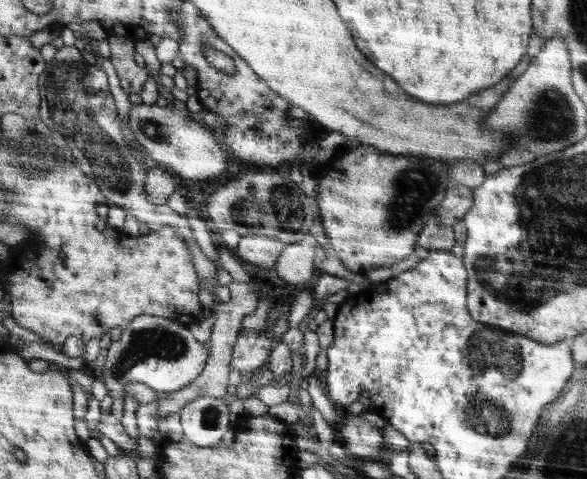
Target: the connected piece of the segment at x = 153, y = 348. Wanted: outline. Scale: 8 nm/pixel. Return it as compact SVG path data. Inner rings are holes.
M143 315L123 328L121 338L112 340L101 368L90 369L107 387L113 399L110 412L115 420L124 413L126 386L131 382L142 382L156 391L175 392L186 387L199 376L206 365L210 349L199 343L187 326L163 316Z

